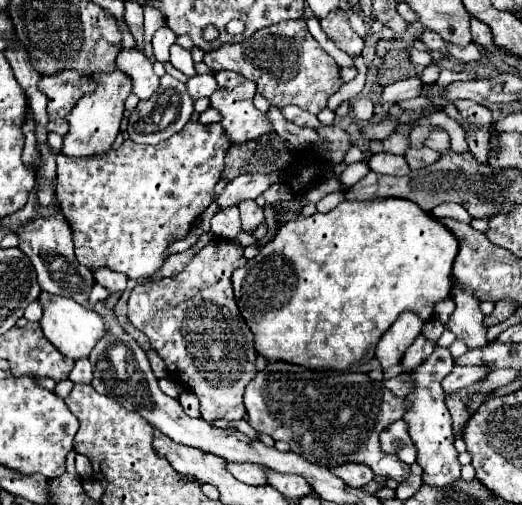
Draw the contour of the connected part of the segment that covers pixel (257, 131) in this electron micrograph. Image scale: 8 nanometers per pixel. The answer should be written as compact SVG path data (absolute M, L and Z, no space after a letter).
M216 72L214 78L218 82L218 90L210 96L210 106L216 108L222 114L220 124L222 124L222 128L224 128L224 132L226 132L226 136L232 144L244 144L244 142L250 142L250 140L256 140L260 136L266 136L266 134L274 132L266 114L262 114L252 104L252 98L256 94L256 84L254 82L250 82L248 78L236 74L236 72Z

